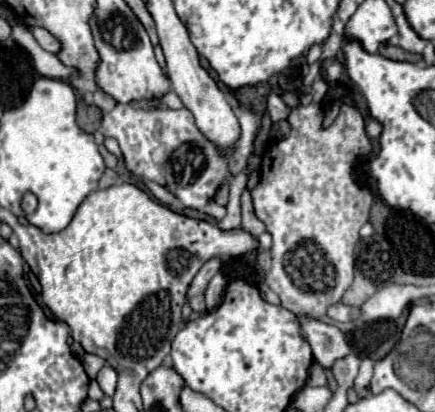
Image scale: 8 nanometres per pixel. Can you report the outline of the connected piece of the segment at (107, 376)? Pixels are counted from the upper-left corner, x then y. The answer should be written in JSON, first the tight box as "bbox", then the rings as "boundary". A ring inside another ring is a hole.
{"bbox":[97,366,117,396],"boundary":[[[103,366],[101,370],[99,370],[99,374],[97,374],[97,384],[99,384],[99,388],[107,394],[107,396],[113,396],[113,392],[115,392],[115,388],[117,388],[117,372],[111,368],[111,366]]]}

